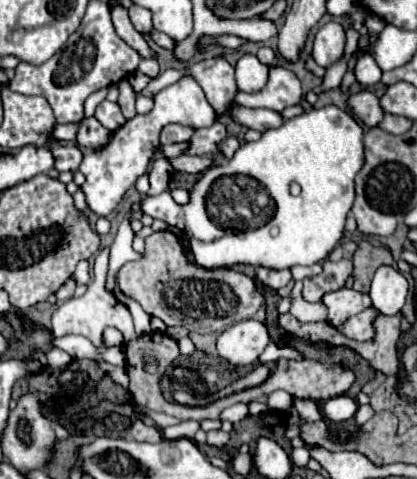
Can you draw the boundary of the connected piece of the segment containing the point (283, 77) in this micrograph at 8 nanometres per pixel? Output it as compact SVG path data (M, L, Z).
M273 67L269 71L267 85L257 93L243 93L235 95L235 103L241 107L265 107L273 111L283 111L285 107L297 105L301 101L301 83L285 67Z

